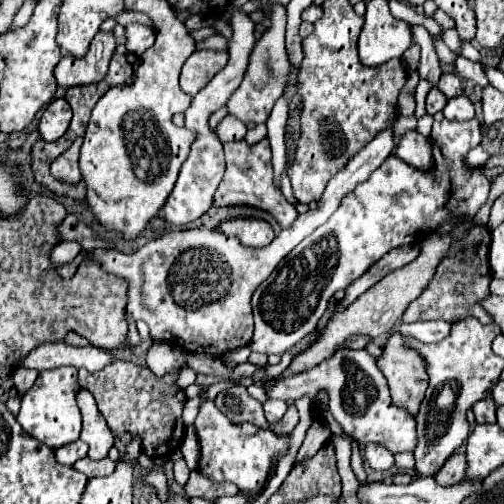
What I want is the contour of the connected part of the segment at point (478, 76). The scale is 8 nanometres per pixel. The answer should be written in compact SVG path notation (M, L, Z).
M458 57L458 59L456 59L456 69L458 69L458 73L460 73L462 77L474 81L476 85L480 85L480 87L486 87L486 85L488 85L486 69L484 69L480 63L470 61L470 59L464 59L464 57Z

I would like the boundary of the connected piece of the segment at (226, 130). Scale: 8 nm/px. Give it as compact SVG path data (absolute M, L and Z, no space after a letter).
M226 115L216 127L216 135L220 137L220 141L240 141L244 139L246 131L246 125L242 125L242 121L232 115Z

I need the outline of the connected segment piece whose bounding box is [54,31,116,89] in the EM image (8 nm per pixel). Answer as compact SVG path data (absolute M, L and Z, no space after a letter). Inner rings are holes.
M97 33L90 44L90 51L84 57L64 55L54 69L56 81L62 87L86 85L102 81L109 67L110 57L116 49L116 39L112 33Z

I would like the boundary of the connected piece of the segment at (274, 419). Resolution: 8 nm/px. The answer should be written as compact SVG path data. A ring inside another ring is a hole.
M278 399L264 403L264 413L266 413L266 419L270 425L278 423L278 419L286 413L286 409L288 409L288 405L284 401L278 401Z

